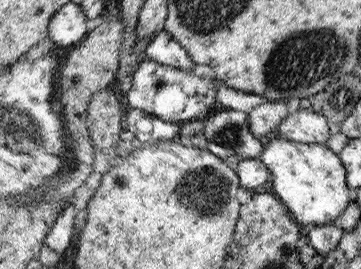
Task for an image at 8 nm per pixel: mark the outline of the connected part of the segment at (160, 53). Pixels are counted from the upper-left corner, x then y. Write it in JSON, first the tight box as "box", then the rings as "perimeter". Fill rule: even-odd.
{"box":[147,27,198,71],"perimeter":[[[162,27],[161,30],[153,37],[151,44],[147,48],[149,58],[158,61],[182,71],[192,71],[198,66],[192,63],[186,50],[172,38]]]}

